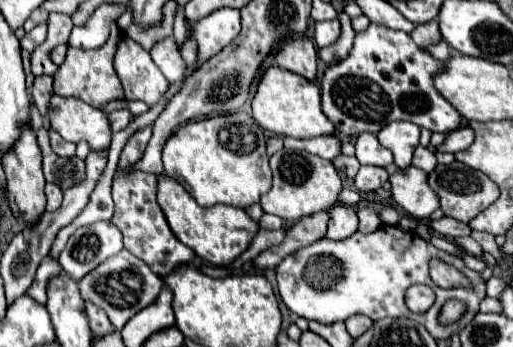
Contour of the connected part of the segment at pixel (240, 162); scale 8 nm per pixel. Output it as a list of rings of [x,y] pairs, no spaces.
[[[243,111],[181,125],[163,147],[163,167],[169,177],[175,177],[189,189],[201,207],[225,203],[245,209],[271,189],[263,129]]]

